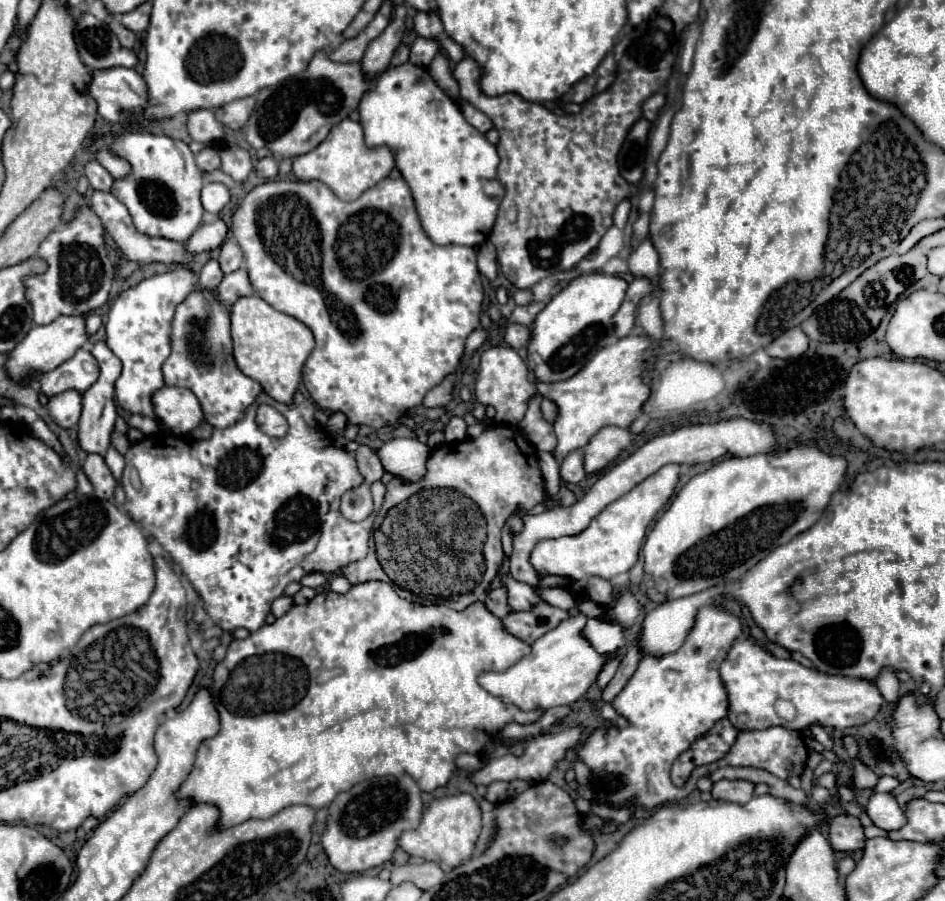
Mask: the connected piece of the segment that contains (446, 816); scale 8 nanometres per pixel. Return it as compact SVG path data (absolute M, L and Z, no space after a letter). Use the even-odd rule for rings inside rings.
M468 793L446 795L434 799L422 813L418 829L404 831L398 839L398 847L412 857L420 857L426 861L438 861L446 871L464 863L472 857L474 845L480 835L480 807Z

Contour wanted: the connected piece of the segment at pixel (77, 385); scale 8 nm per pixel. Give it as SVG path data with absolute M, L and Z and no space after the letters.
M78 349L72 359L48 373L34 373L34 381L46 397L58 395L66 389L76 389L84 393L98 379L98 363L88 349Z

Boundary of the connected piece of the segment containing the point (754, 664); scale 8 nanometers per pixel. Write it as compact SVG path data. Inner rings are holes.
M740 639L732 643L718 671L728 693L728 719L740 731L748 729L748 725L750 725L750 731L774 726L786 727L792 731L804 731L814 723L824 723L826 727L834 727L834 729L848 729L848 727L858 727L868 723L884 705L884 699L880 697L876 683L850 679L850 677L834 677L814 669L806 669L796 661L778 659L766 653L762 647L758 647L754 641L748 641L748 639Z

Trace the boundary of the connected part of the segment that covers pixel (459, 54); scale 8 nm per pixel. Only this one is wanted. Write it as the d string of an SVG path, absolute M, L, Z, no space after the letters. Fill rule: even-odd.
M440 37L440 47L442 47L442 51L446 53L446 57L452 63L458 63L464 57L464 49L458 43L454 43L452 39L448 39L448 37Z

